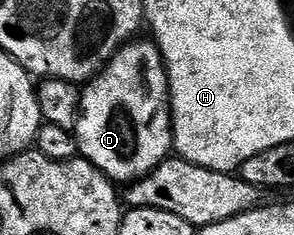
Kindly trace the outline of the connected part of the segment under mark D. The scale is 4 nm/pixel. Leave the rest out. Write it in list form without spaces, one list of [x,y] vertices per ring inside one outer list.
[[[130,40],[118,50],[116,56],[110,62],[106,62],[105,67],[101,69],[101,73],[96,75],[81,90],[81,111],[77,114],[77,125],[75,127],[75,137],[77,140],[77,149],[80,157],[86,158],[91,164],[95,164],[95,168],[99,168],[108,176],[110,182],[114,184],[128,184],[137,181],[138,178],[149,174],[159,163],[165,161],[174,153],[173,148],[173,111],[169,109],[169,77],[165,74],[165,62],[161,59],[161,53],[156,42],[146,40],[146,42],[137,42],[138,40]]]

